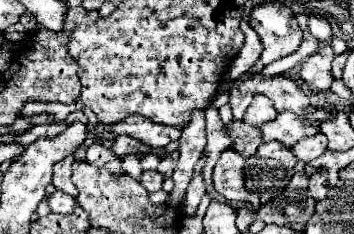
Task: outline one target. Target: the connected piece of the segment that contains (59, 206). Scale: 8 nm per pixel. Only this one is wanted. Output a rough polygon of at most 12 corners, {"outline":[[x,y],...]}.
{"outline":[[63,191],[49,197],[53,213],[73,213],[75,199]]}

